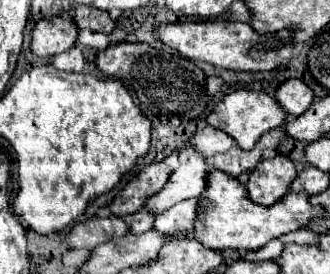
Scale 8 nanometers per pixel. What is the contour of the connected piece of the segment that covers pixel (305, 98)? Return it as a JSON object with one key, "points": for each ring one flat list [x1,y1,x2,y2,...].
{"points":[[288,79,288,81,284,81,284,83,280,83,276,87,274,99,280,103,280,107,290,117,298,117,298,115,302,115,310,107,310,103,314,99,314,93,300,79]]}

